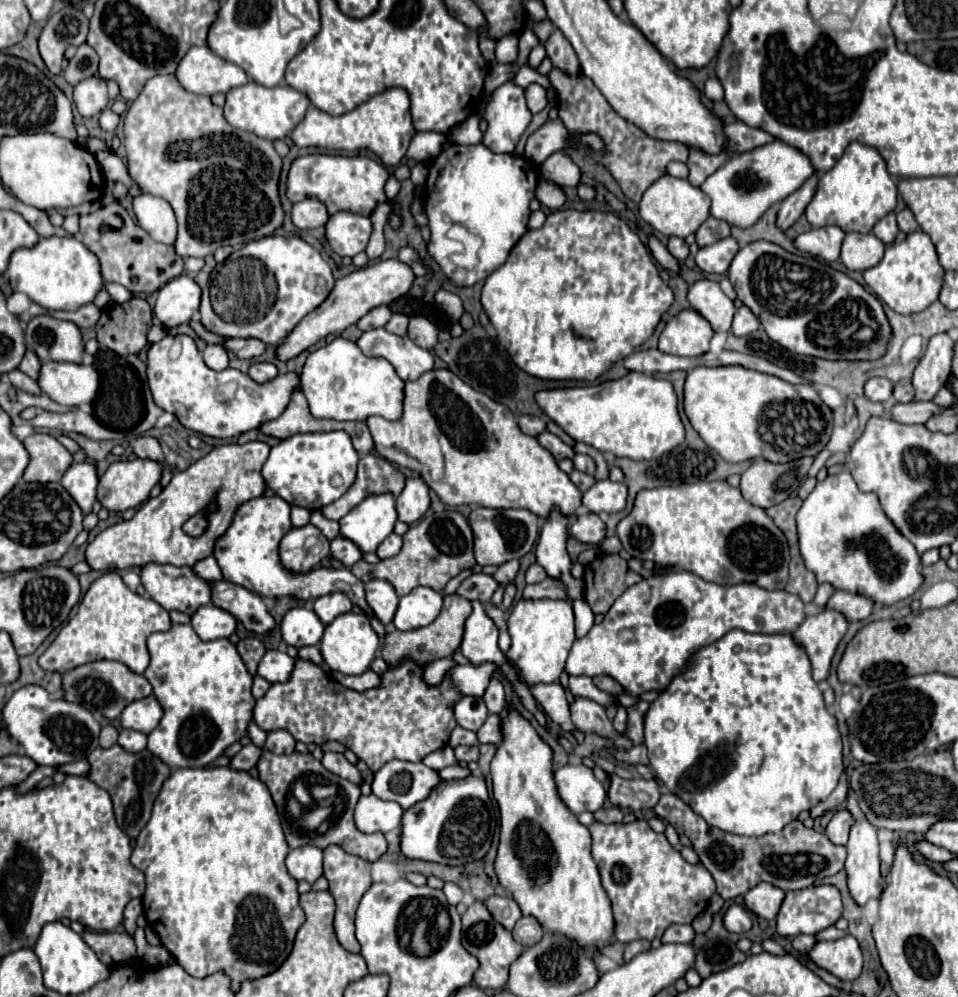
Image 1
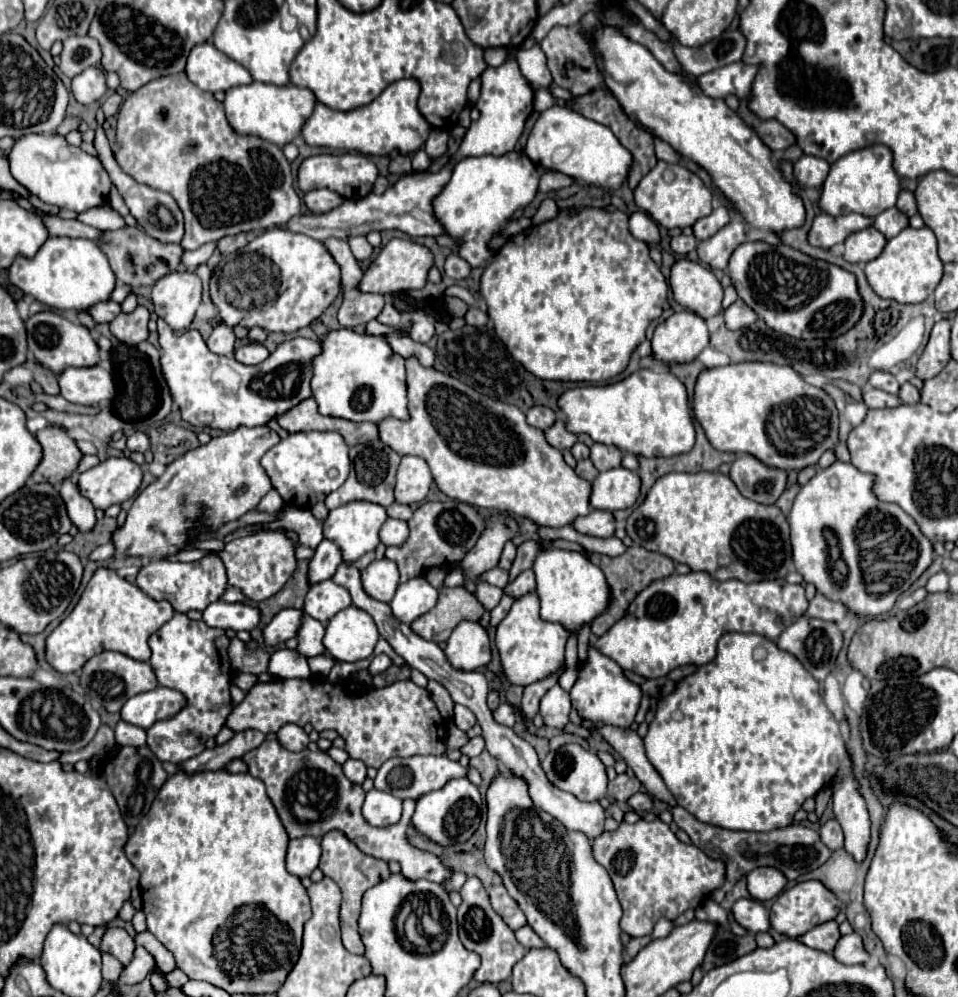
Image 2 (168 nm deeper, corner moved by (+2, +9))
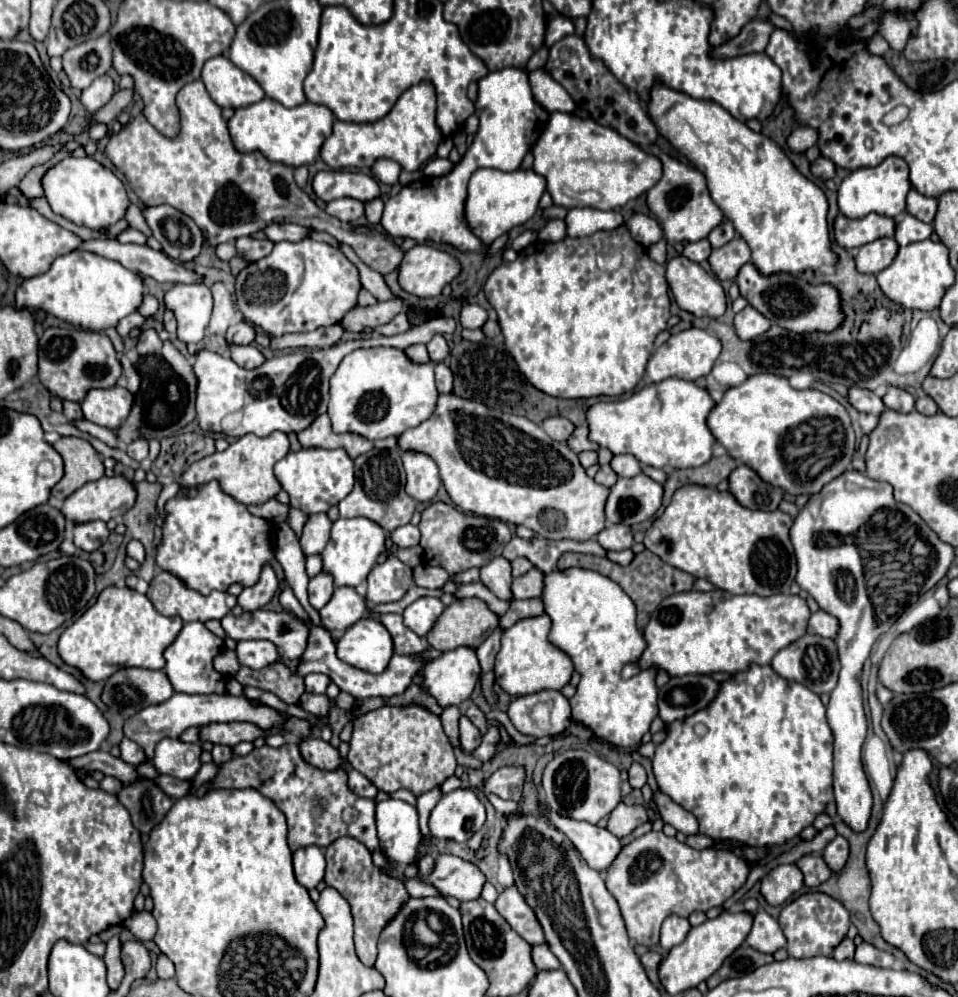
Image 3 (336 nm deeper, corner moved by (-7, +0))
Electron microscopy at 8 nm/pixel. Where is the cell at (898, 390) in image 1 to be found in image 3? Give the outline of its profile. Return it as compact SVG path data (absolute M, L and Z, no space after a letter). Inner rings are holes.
M923 396L923 398L917 398L915 410L921 412L921 414L935 414L935 412L937 412L937 404L933 402L933 398Z

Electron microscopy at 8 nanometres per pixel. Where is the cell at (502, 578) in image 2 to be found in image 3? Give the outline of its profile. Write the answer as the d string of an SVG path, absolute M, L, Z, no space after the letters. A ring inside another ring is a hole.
M531 568L527 574L513 578L511 592L513 598L531 598L531 596L541 596L543 590L543 572L537 568Z

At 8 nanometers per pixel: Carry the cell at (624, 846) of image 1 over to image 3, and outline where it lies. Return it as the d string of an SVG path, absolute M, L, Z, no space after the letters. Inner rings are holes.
M649 832L627 846L621 848L619 856L611 862L611 866L605 872L605 882L609 892L617 898L621 916L627 926L627 934L635 944L643 944L647 948L659 944L659 930L667 916L675 914L681 918L687 918L691 912L701 910L707 912L713 906L721 906L727 898L731 898L747 880L751 868L739 860L733 852L715 852L713 848L707 850L693 850L687 844L679 842L677 838L669 838L663 832Z

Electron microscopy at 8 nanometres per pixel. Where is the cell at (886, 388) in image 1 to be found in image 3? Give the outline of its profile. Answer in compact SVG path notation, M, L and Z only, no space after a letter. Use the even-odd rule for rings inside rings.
M887 386L887 394L883 396L883 402L887 408L897 412L911 412L915 408L915 398L897 386Z

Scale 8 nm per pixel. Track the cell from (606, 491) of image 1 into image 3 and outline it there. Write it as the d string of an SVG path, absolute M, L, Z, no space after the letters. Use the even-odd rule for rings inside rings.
M637 474L633 478L619 478L615 486L611 486L605 516L609 522L621 524L639 524L649 520L657 508L661 506L663 486L653 482L645 474Z

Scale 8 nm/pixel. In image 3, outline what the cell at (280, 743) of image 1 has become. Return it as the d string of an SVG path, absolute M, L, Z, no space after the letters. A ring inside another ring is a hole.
M309 736L307 740L303 738L299 742L299 752L307 764L323 770L335 770L345 764L345 760L339 756L339 750L317 736Z

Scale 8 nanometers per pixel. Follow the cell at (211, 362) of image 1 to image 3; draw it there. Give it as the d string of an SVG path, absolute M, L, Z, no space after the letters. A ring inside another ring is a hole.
M247 322L231 324L227 330L227 336L225 336L227 344L235 344L235 346L247 346L253 342L253 338L255 338L255 330Z

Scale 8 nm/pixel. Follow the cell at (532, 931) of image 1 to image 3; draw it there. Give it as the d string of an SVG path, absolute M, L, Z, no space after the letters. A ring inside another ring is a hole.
M537 944L533 946L533 962L537 966L537 970L553 970L559 968L559 960L555 958L555 954L547 948L547 944Z

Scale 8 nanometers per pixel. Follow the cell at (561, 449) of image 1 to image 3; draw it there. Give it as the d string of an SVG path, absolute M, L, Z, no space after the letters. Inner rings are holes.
M583 422L583 424L575 424L575 430L573 430L573 434L569 436L569 440L567 440L567 446L575 452L575 454L579 454L579 452L583 452L583 450L597 450L599 446L595 444L595 442L591 442L589 438L587 438L587 424Z

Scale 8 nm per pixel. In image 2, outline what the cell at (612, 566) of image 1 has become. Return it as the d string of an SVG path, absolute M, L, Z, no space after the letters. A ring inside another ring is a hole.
M632 545L626 549L624 555L620 557L608 557L608 555L598 555L598 553L592 553L590 555L590 561L594 565L598 565L608 583L610 583L610 589L612 589L612 603L608 607L608 611L604 615L600 615L594 625L592 625L592 633L596 637L602 637L618 619L622 619L622 615L626 615L626 607L636 599L636 595L646 589L654 579L664 579L664 577L670 577L674 573L674 561L666 555L658 555L658 553L652 553L644 547L638 547L638 545Z

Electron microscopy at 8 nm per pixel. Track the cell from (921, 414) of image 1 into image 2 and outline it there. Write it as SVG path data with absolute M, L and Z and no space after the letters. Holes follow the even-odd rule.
M862 389L862 401L868 409L884 409L884 407L896 407L900 405L896 395L890 395L880 389Z

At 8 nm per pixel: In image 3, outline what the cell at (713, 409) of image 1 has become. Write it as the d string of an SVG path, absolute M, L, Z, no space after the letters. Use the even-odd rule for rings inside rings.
M753 374L743 384L729 388L707 416L707 426L729 456L753 468L761 480L789 494L817 494L827 482L847 470L855 452L855 434L847 410L829 394L819 390L795 390L777 374Z

